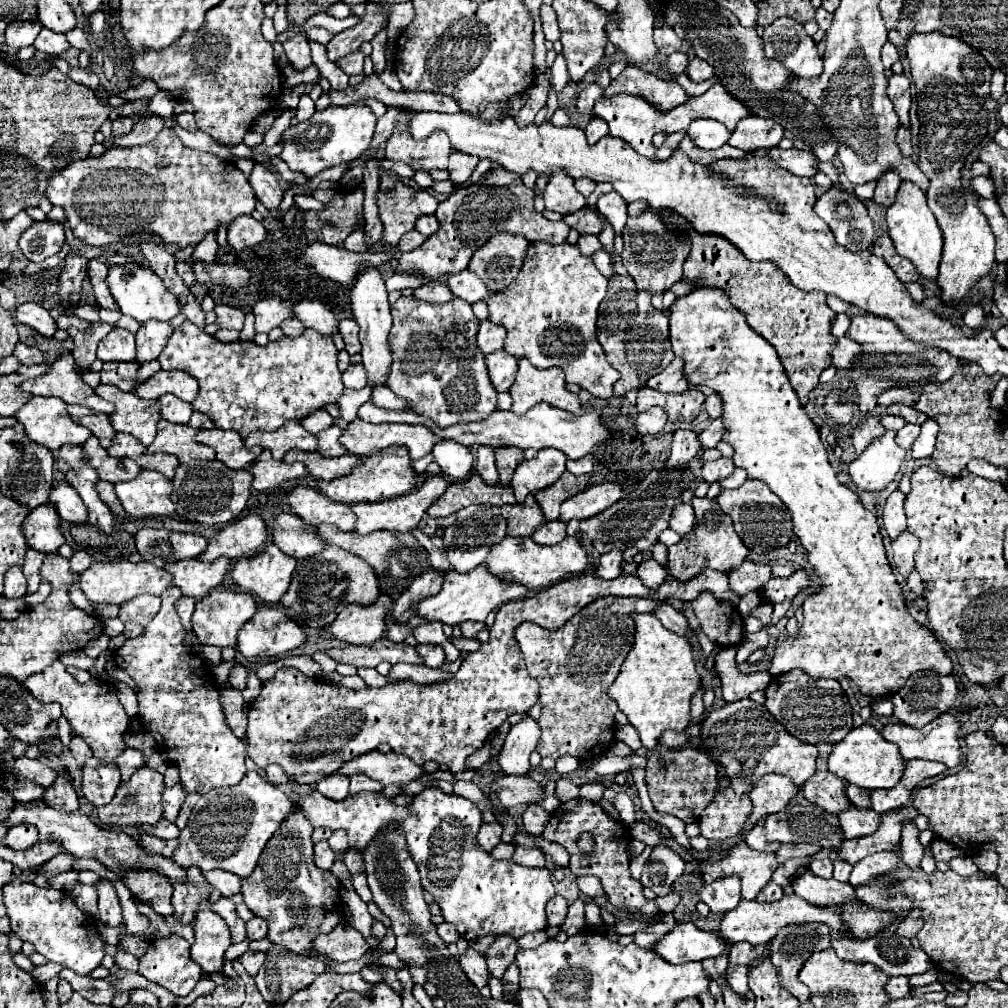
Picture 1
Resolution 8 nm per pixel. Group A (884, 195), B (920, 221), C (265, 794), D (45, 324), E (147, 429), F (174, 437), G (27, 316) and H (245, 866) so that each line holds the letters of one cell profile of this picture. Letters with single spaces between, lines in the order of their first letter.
A
B
C H
D G
E
F

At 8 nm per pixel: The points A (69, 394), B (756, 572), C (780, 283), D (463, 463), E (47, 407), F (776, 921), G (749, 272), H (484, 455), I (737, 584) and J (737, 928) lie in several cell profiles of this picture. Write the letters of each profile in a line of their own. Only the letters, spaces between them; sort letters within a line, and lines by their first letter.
A
B I
C G
D
E
F J
H

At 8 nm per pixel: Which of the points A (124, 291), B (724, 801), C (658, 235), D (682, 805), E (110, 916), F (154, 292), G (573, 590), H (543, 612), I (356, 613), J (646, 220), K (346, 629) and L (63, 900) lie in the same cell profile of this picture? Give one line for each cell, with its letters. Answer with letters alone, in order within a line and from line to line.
A F
B
C J
D
E
G H
I K
L

